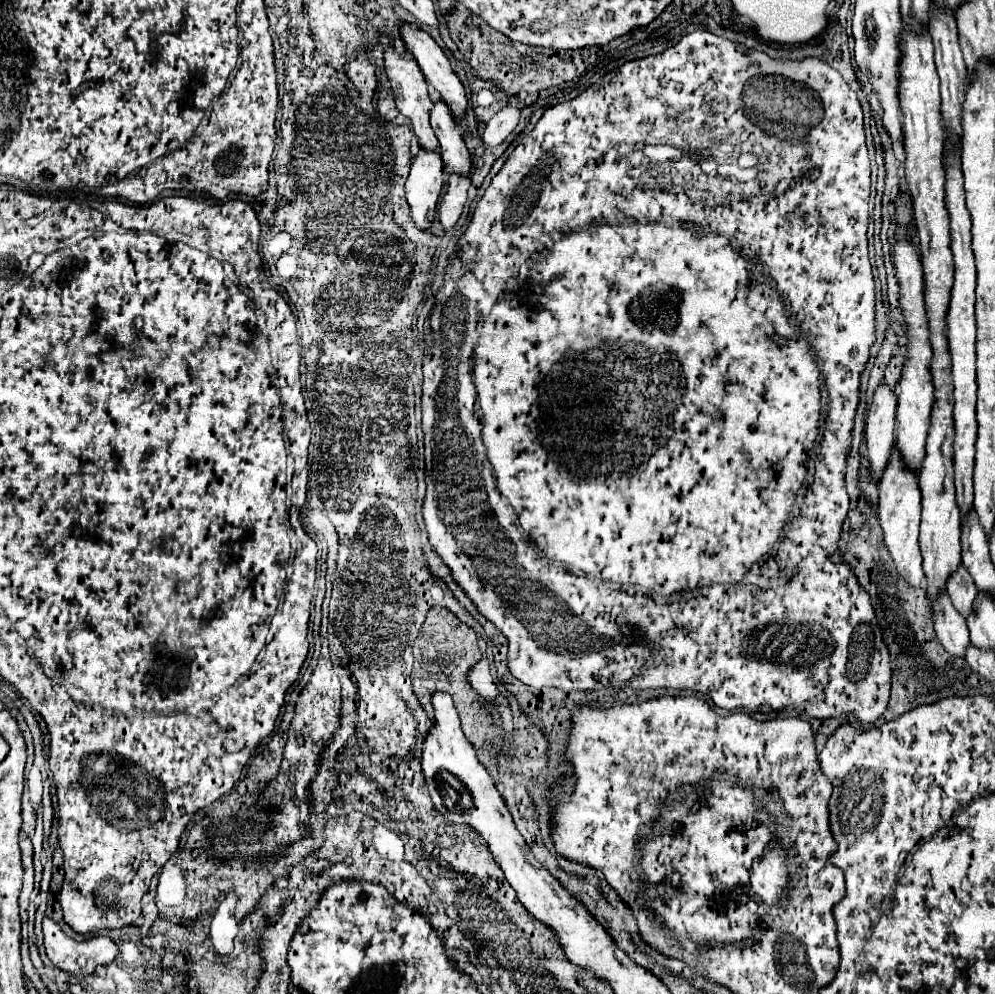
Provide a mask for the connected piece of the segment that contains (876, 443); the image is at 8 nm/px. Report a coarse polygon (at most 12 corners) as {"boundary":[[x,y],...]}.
{"boundary":[[877,386],[867,416],[869,472],[879,478],[895,442],[895,390]]}

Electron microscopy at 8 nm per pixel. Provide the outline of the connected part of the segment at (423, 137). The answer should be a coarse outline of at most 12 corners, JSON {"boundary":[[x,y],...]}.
{"boundary":[[379,38],[397,110],[419,144],[437,150],[429,86],[415,58]]}

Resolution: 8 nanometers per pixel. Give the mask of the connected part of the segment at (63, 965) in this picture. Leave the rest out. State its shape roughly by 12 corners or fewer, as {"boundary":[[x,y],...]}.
{"boundary":[[43,920],[45,954],[67,974],[93,974],[119,954],[111,938],[77,942]]}

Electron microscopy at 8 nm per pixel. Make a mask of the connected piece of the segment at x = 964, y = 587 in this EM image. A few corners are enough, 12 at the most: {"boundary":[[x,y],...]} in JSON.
{"boundary":[[961,566],[947,582],[953,606],[963,616],[973,608],[977,586]]}

